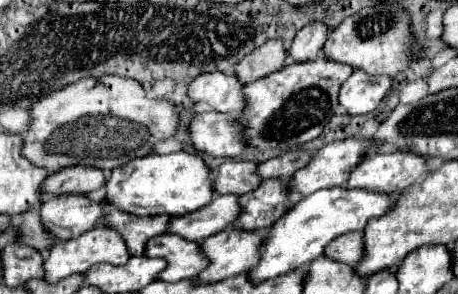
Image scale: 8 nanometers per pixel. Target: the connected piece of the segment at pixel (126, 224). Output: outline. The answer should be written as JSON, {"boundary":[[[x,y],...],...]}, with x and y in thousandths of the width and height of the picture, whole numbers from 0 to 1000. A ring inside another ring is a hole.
{"boundary":[[[238,704],[229,752],[251,772],[260,793],[273,799],[286,867],[312,867],[321,820],[330,806],[365,793],[373,759],[373,731],[334,731],[334,738],[303,738],[277,718],[260,718],[255,704]]]}

